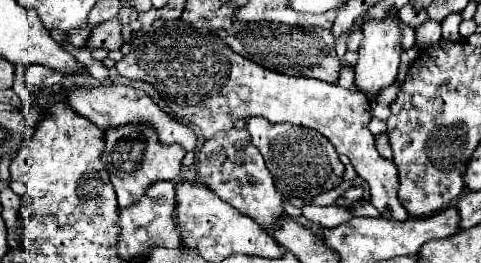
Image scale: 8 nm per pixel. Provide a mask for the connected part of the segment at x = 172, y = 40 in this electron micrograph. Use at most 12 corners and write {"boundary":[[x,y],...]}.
{"boundary":[[167,22],[115,64],[205,140],[235,120],[313,128],[371,204],[407,220],[365,94],[287,76]]}

